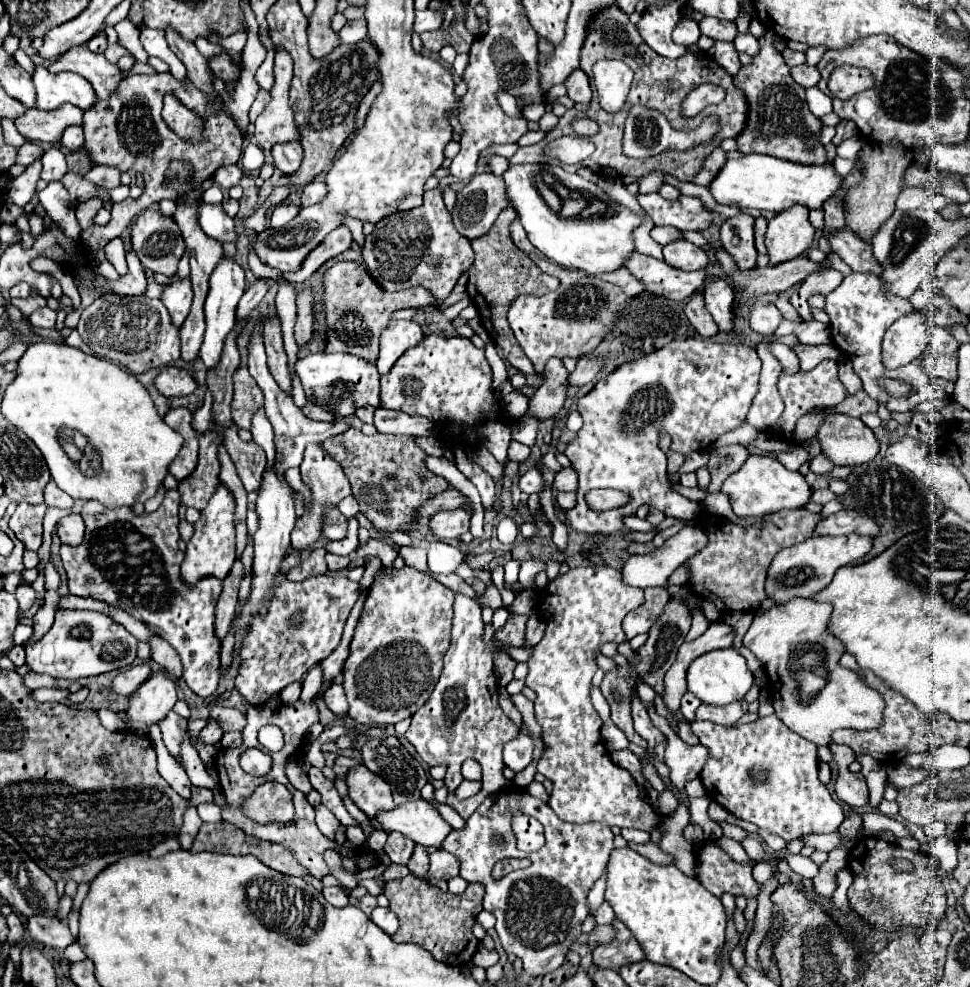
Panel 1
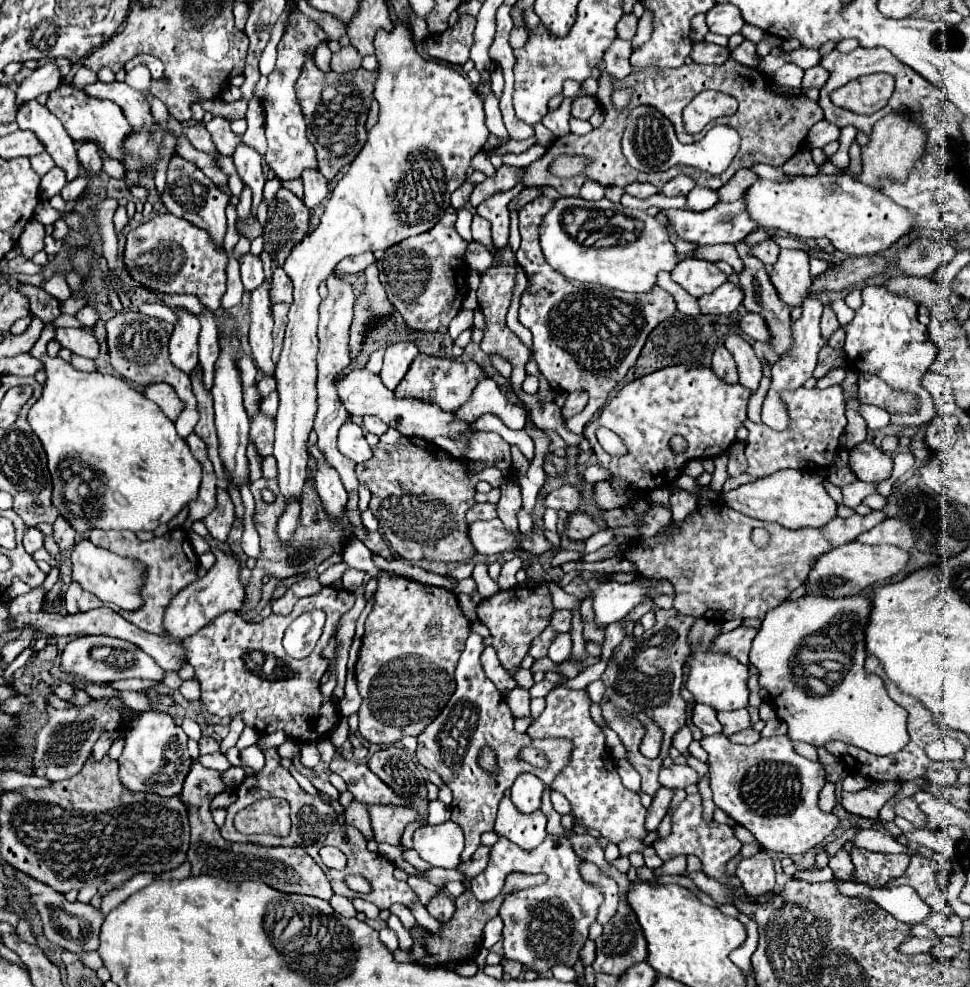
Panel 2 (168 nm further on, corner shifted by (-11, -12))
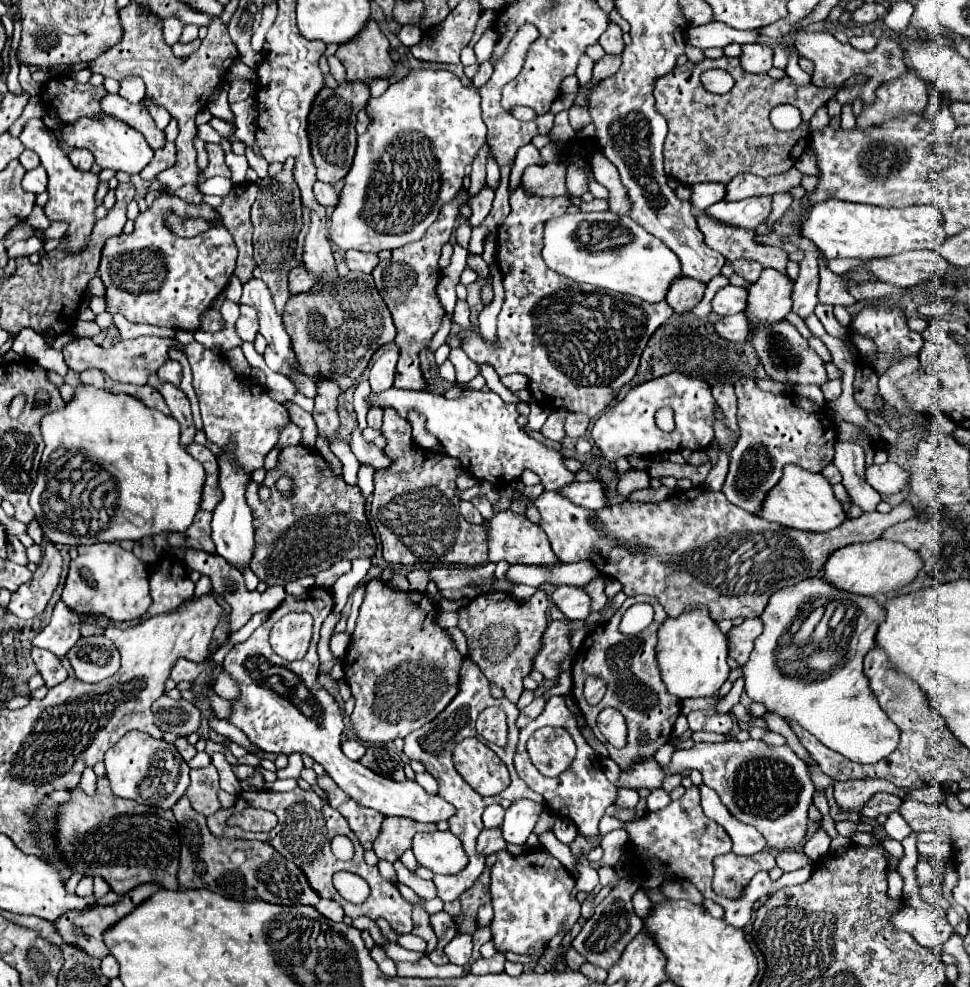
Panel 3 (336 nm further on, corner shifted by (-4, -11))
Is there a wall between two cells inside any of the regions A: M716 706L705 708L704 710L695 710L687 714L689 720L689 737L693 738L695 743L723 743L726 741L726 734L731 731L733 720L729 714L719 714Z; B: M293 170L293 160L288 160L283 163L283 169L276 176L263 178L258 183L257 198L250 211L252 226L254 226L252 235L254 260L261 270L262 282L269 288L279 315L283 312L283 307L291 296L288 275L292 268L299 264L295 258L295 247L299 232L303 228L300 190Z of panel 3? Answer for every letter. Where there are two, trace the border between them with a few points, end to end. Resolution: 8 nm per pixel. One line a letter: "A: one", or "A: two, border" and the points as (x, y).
A: two, border (690, 732), (708, 730), (724, 735)
B: one

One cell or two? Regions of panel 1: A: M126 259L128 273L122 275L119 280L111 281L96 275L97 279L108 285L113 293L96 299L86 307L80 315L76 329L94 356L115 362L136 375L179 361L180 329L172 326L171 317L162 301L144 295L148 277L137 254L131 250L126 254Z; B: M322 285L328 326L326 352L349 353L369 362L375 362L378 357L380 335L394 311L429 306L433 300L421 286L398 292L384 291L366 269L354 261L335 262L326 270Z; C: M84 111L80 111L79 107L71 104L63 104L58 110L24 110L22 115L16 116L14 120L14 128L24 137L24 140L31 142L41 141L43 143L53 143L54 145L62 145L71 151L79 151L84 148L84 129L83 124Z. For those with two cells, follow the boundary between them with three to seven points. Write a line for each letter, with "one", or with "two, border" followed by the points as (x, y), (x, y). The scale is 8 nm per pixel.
A: two, border (113, 293), (124, 295), (143, 294)
B: one
C: two, border (81, 126), (70, 125), (62, 133), (59, 141), (60, 144)

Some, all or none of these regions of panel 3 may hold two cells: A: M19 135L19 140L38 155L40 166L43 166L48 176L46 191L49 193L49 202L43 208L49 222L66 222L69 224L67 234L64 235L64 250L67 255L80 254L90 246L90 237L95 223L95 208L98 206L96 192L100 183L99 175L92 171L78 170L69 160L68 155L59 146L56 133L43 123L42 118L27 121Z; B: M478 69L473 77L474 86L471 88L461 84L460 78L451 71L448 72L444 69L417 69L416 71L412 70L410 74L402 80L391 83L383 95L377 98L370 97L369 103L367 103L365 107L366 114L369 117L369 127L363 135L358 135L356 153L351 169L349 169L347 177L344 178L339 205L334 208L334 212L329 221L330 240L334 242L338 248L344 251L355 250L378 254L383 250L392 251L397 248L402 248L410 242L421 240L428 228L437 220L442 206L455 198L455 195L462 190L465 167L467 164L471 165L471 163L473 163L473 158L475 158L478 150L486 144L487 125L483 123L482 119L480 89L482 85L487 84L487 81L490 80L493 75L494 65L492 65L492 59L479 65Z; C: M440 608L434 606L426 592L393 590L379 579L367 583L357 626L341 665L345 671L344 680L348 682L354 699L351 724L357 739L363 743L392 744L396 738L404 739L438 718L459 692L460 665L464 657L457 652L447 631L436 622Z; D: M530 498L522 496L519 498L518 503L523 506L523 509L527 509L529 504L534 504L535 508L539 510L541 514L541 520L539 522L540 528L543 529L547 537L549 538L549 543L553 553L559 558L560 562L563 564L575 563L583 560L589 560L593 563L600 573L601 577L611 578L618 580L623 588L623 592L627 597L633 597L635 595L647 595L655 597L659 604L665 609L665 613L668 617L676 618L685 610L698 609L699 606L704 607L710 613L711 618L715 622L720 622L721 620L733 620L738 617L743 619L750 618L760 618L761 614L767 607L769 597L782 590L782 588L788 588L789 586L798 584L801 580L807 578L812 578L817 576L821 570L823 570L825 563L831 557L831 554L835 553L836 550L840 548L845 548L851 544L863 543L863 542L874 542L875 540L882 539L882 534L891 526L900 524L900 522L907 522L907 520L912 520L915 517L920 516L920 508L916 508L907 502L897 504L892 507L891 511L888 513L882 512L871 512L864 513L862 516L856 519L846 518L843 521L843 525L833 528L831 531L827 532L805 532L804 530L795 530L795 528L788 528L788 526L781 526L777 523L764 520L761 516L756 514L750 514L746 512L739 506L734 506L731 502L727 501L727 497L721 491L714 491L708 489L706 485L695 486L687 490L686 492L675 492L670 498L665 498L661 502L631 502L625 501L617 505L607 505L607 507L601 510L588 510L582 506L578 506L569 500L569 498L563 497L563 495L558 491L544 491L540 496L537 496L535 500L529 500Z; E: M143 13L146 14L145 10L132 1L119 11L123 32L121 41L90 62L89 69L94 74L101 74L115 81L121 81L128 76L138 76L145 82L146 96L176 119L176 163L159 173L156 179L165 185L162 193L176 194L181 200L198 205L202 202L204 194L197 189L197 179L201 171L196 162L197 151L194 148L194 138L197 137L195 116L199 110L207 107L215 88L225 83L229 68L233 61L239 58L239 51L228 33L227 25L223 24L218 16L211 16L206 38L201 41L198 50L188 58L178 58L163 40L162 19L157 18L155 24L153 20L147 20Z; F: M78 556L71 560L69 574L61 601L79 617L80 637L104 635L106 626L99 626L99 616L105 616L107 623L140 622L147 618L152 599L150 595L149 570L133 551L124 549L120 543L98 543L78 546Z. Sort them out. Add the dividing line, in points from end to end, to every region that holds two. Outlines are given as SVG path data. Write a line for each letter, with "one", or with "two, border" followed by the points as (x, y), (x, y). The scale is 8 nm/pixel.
A: one
B: one
C: one
D: one
E: one
F: one

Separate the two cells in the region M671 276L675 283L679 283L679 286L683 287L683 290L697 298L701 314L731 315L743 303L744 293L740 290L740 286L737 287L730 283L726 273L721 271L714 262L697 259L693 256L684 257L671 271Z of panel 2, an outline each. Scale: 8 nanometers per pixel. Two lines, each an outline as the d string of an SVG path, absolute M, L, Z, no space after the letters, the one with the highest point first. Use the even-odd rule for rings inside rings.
M693 256L680 260L671 271L671 276L675 283L679 283L683 290L695 298L712 293L722 283L729 281L726 273L721 271L714 262Z
M726 281L712 293L697 297L697 304L701 314L731 315L743 303L743 299L744 293L740 286Z

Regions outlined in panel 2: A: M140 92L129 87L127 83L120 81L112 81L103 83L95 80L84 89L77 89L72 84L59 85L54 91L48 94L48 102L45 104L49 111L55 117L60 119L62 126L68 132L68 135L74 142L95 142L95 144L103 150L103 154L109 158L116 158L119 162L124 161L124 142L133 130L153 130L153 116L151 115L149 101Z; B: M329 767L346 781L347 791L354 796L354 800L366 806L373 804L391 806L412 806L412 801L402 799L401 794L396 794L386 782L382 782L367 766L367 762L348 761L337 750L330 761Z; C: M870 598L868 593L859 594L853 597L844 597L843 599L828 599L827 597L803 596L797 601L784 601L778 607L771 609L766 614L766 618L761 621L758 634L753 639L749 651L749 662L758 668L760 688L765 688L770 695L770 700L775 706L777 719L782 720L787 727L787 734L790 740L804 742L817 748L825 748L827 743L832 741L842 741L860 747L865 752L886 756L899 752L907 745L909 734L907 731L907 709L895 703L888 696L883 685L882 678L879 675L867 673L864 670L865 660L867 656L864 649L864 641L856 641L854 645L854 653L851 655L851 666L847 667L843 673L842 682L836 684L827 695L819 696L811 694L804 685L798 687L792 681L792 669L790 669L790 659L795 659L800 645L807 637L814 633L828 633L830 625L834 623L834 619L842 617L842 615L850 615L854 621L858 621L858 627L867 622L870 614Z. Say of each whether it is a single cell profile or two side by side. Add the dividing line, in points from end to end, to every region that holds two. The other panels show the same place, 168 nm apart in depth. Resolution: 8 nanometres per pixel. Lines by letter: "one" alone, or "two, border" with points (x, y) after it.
A: two, border (82, 90), (94, 97), (105, 98), (115, 102), (121, 108), (127, 122), (133, 129)
B: one
C: one

